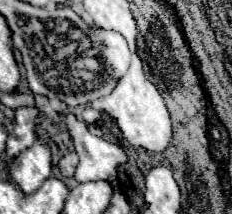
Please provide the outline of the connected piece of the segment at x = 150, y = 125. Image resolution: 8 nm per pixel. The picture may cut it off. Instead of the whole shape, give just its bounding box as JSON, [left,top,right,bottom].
[91,52,171,152]

